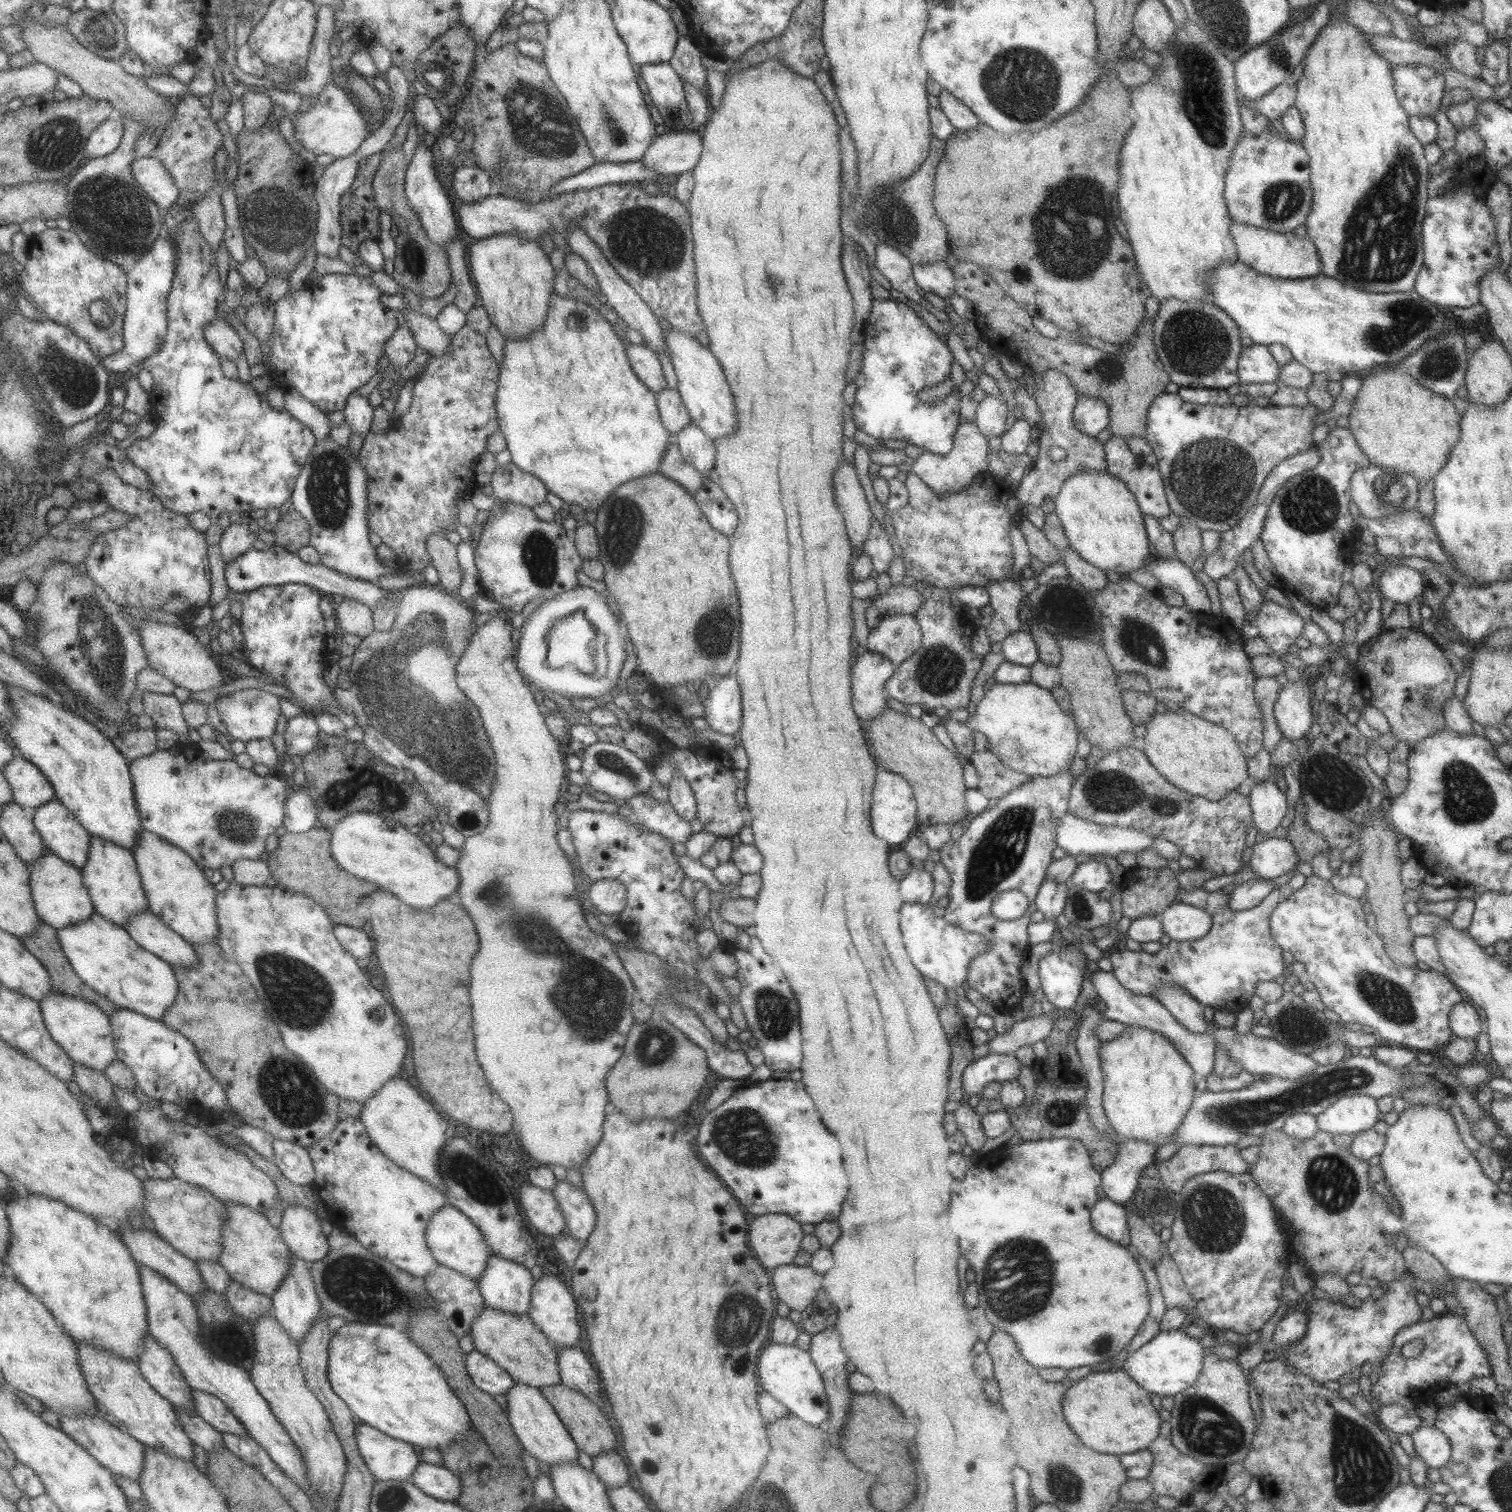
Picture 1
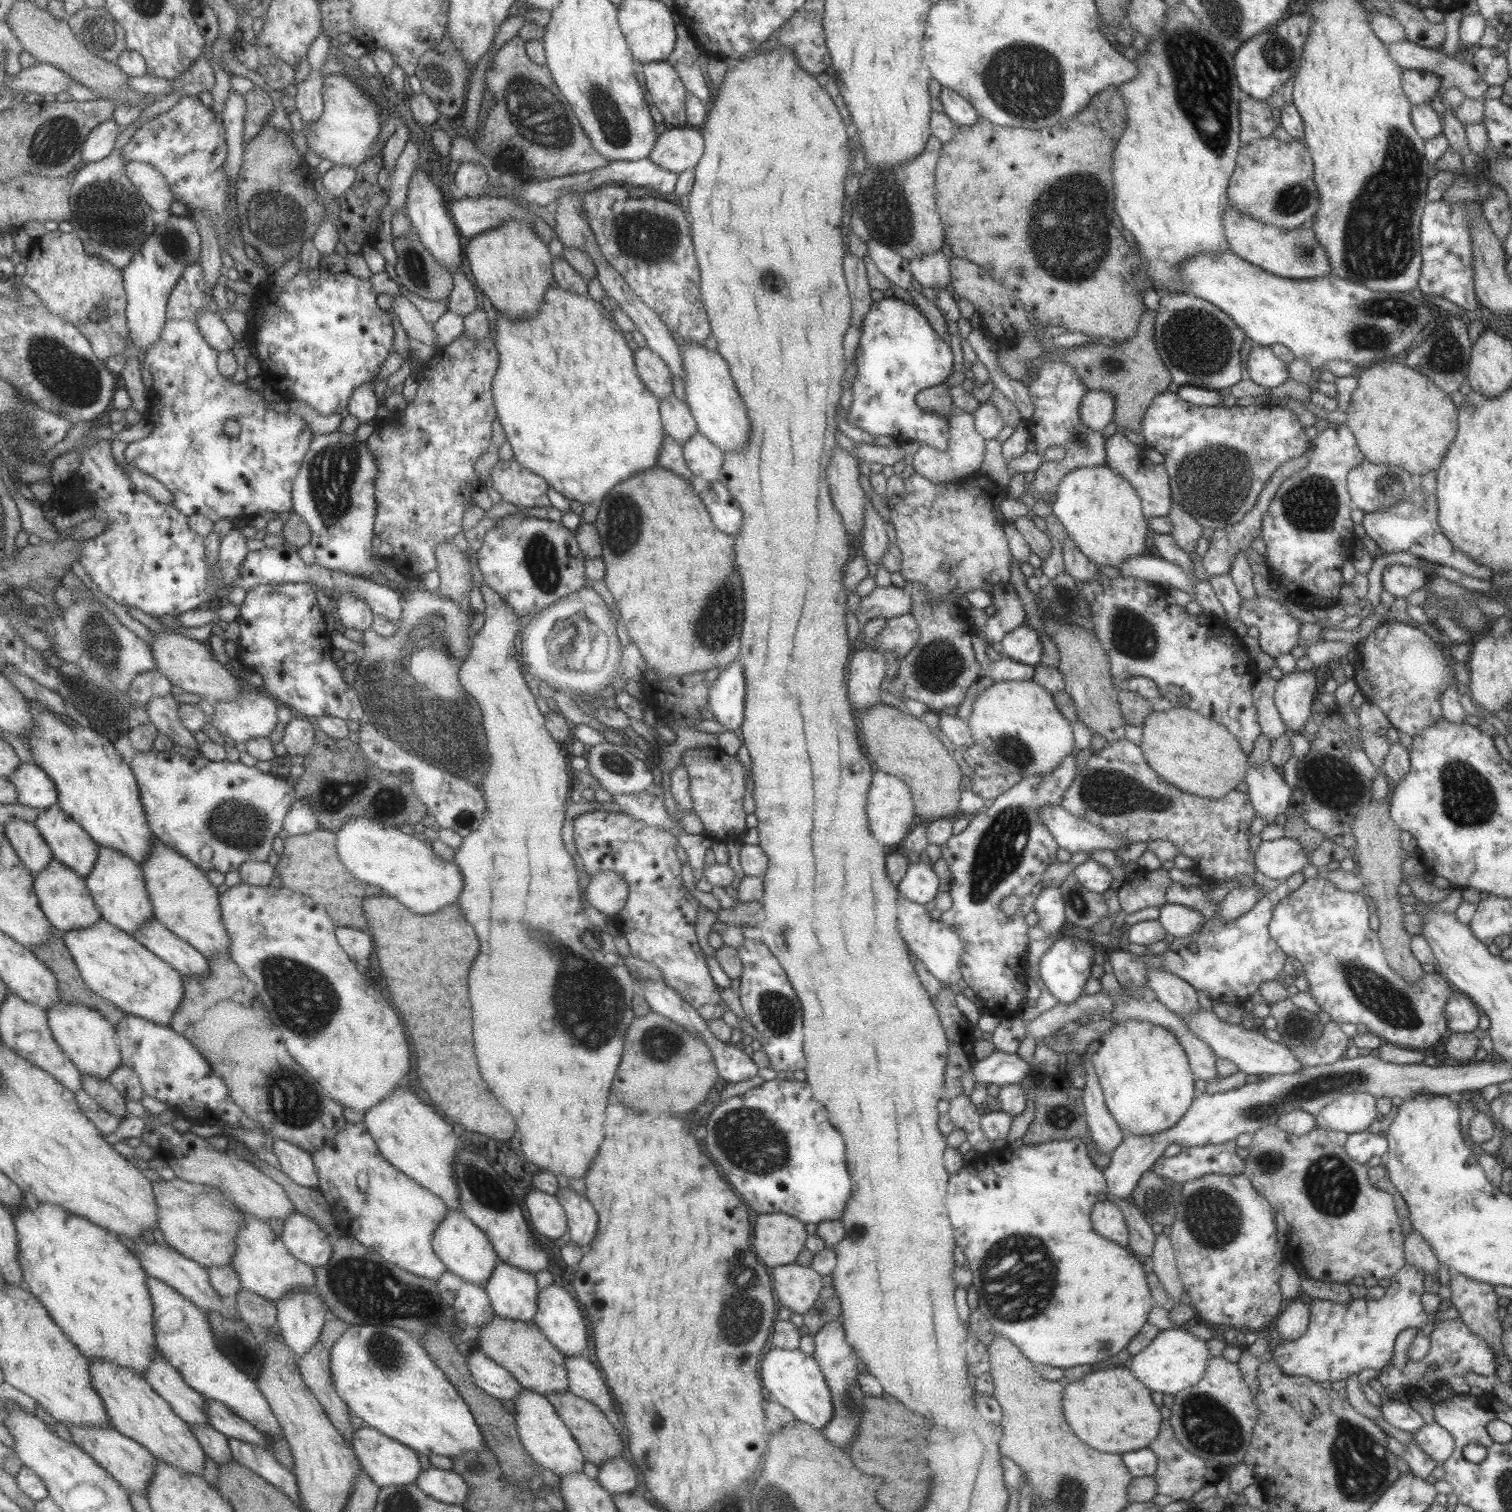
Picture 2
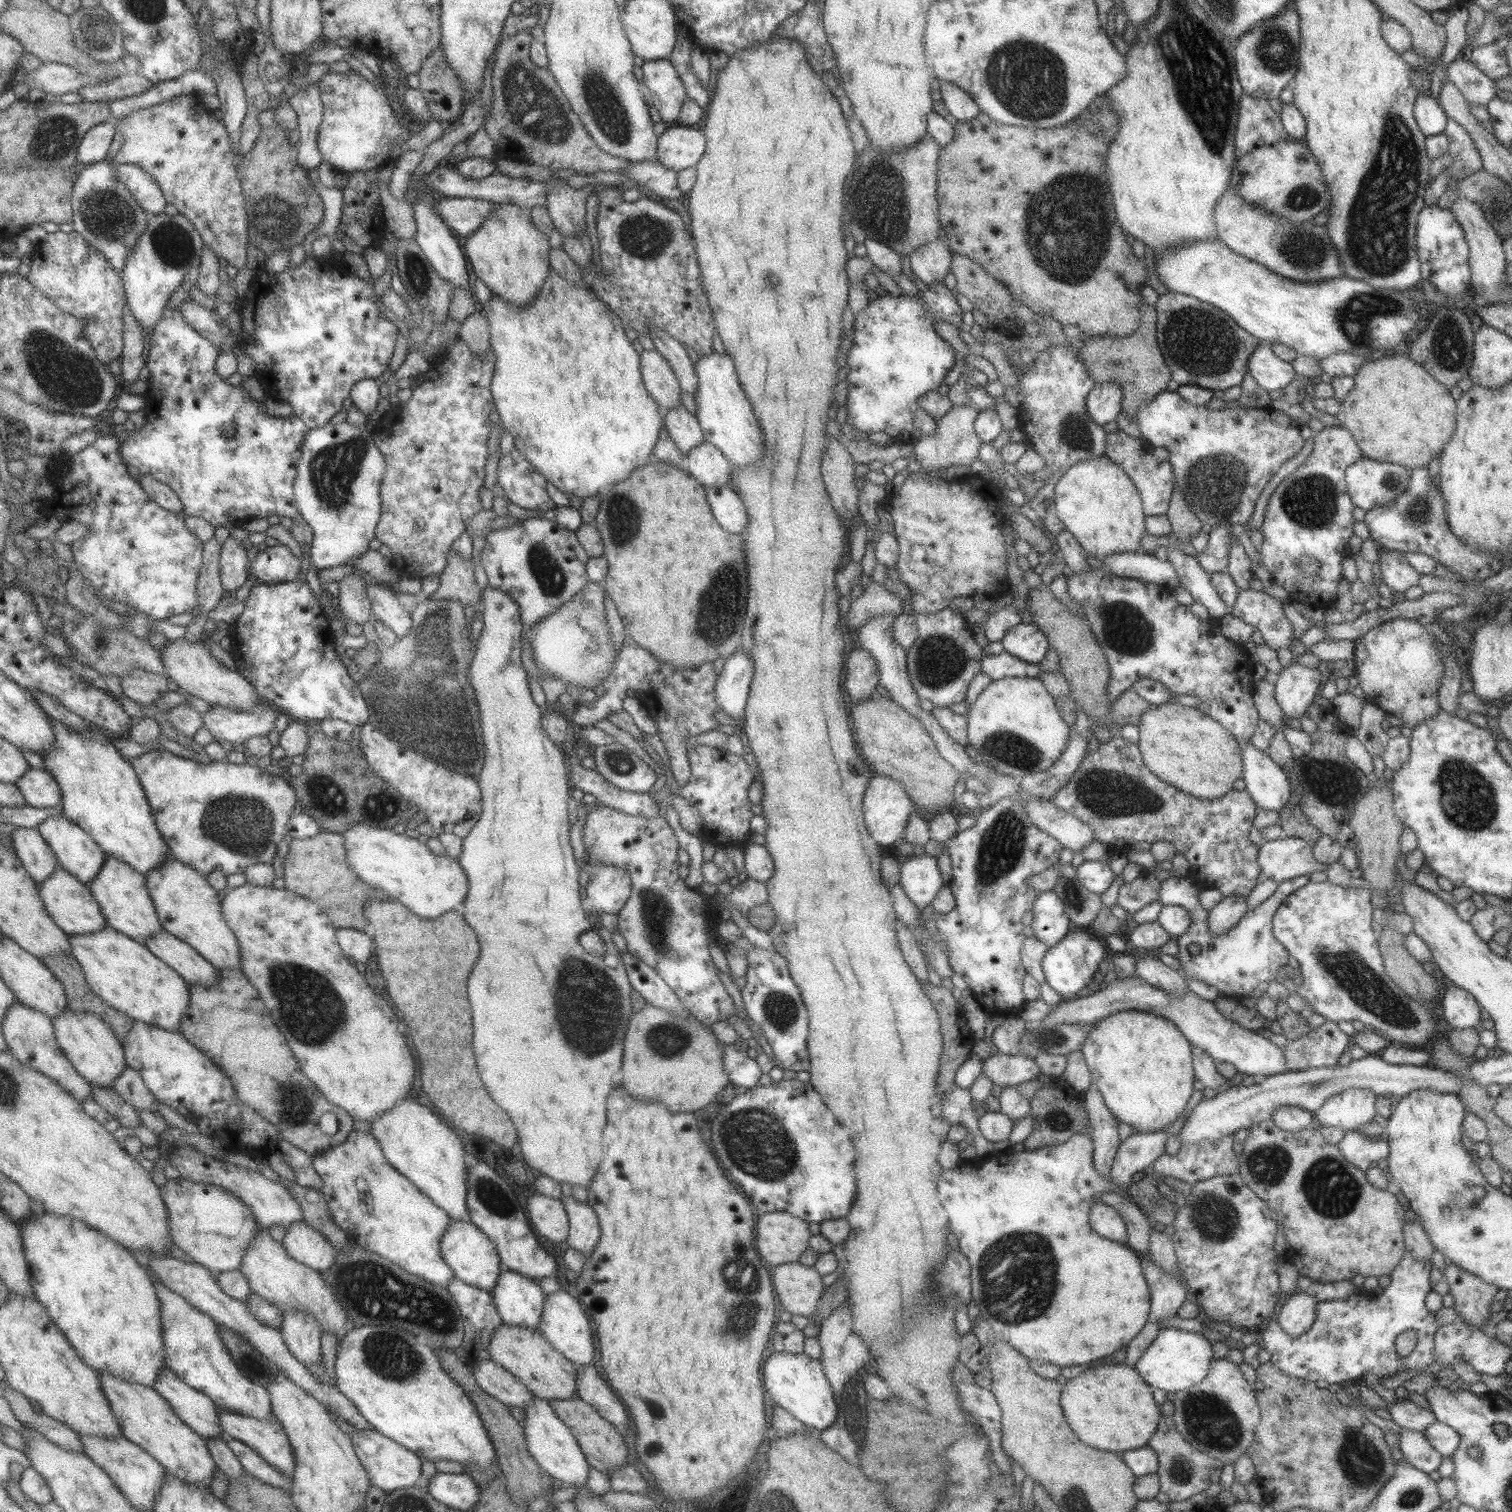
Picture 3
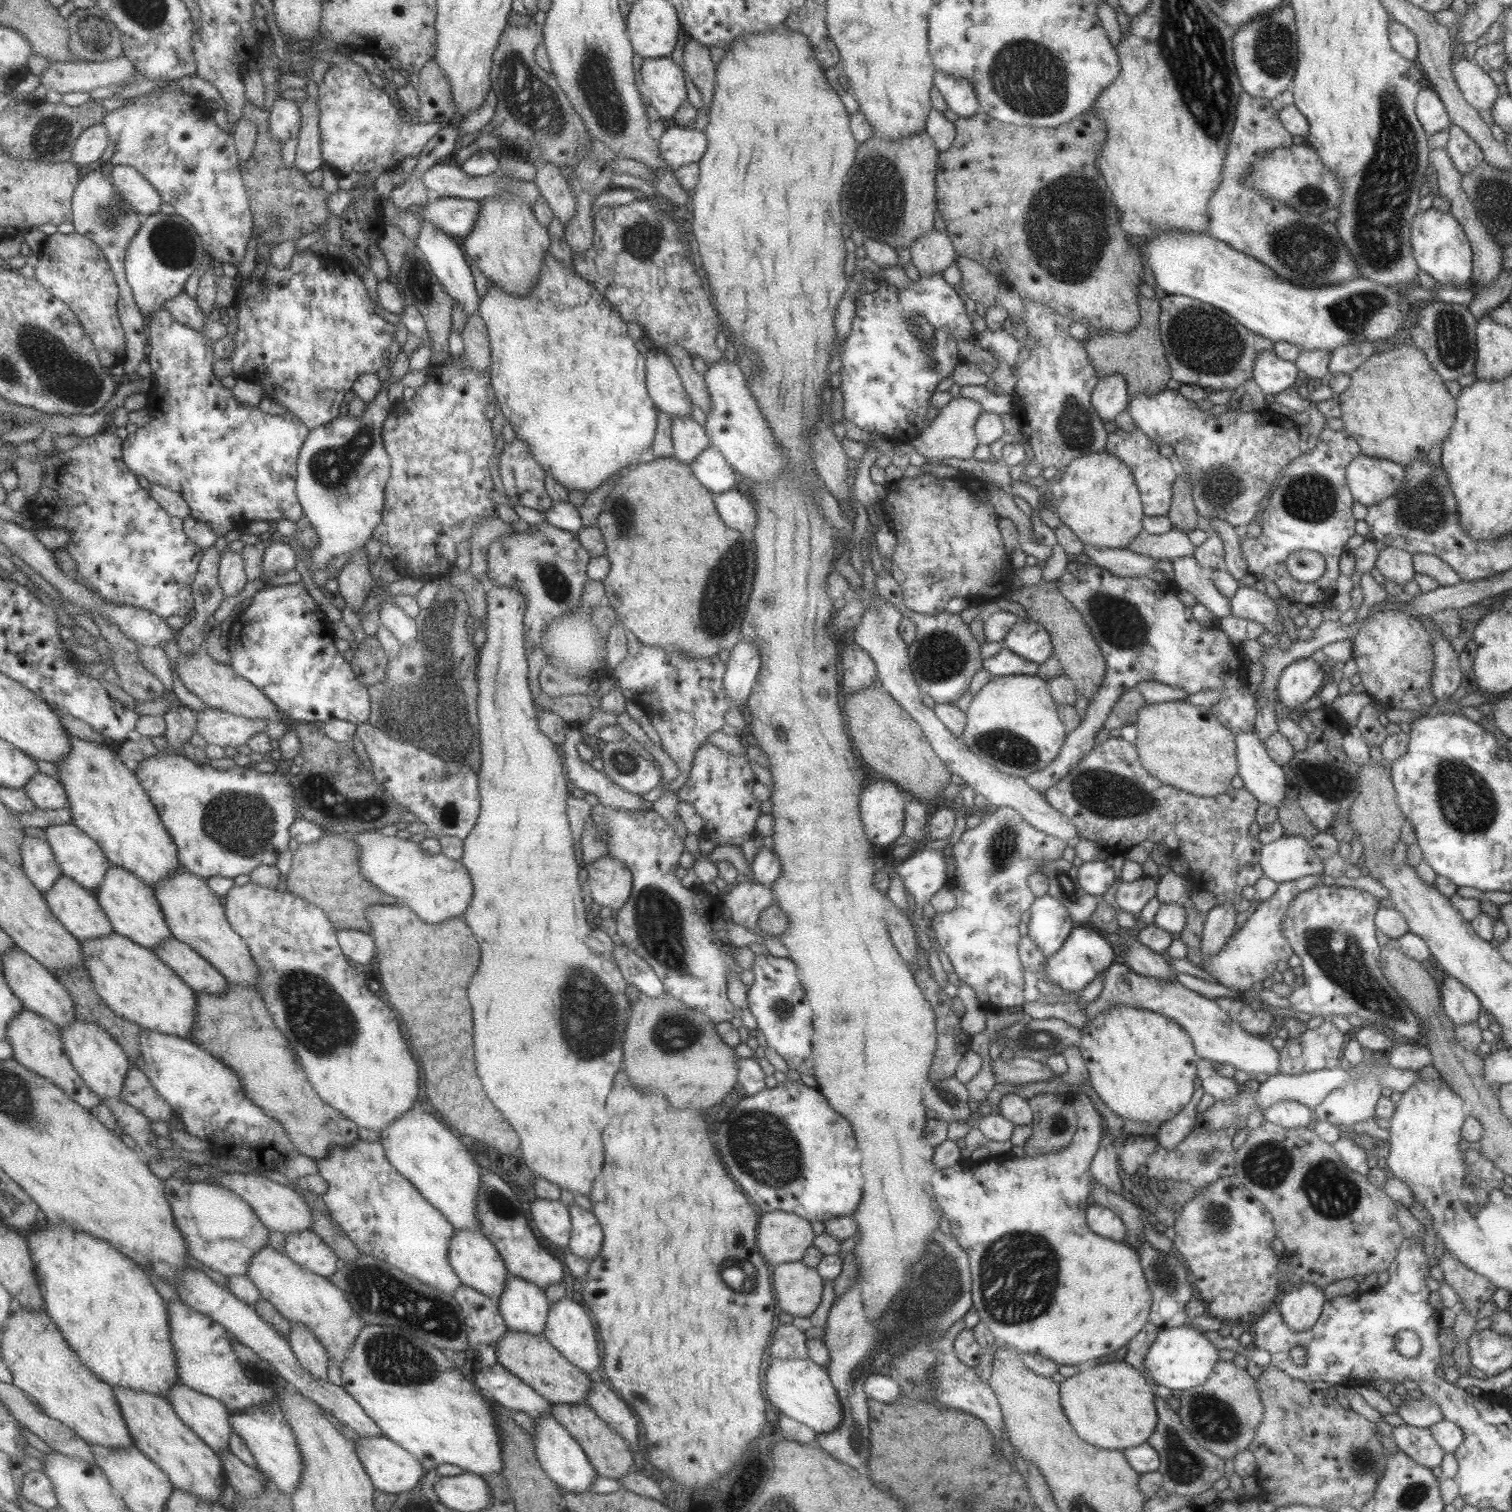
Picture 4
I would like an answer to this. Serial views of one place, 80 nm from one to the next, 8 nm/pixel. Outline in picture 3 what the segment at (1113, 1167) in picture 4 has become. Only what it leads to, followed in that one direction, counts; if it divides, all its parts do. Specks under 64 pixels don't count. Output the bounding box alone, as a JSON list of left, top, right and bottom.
[1082,1083,1120,1180]

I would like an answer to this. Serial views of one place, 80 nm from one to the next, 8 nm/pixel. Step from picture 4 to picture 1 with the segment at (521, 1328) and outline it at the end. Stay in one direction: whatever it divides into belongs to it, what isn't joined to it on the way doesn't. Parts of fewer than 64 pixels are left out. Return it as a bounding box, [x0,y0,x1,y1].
[476,1252,533,1314]

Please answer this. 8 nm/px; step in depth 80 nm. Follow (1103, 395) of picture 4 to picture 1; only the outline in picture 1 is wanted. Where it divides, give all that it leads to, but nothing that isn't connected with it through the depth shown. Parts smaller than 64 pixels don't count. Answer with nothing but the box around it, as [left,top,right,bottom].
[1072,396,1109,438]

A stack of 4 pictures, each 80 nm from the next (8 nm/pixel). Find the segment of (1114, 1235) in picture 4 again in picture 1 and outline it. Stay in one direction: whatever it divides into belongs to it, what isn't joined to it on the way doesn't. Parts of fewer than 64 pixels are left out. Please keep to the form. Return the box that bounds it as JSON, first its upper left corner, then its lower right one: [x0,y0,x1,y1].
[1090,1197,1130,1247]

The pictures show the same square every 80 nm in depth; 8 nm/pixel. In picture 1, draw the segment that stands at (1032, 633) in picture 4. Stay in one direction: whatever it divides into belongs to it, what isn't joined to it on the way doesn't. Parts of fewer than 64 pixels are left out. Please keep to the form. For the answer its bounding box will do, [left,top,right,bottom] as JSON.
[1000,630,1039,666]

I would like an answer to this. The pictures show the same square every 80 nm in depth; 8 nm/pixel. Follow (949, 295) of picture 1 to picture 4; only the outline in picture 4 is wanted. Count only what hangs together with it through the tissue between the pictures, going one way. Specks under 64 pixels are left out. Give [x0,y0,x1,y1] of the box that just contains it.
[908,229,957,276]

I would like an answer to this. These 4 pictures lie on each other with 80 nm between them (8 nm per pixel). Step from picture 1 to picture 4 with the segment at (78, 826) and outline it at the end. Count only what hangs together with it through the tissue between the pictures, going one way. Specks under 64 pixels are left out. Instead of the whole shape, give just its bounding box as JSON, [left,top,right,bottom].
[44,823,113,893]

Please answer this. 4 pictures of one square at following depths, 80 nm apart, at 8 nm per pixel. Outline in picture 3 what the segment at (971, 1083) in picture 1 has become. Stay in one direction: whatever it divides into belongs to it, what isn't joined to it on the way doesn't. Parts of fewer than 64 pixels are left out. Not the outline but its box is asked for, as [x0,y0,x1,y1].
[981,1053,1041,1087]

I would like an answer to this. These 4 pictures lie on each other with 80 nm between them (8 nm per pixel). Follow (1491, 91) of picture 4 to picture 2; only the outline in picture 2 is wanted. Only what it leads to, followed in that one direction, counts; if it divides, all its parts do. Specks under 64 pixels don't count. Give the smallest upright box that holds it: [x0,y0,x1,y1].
[1387,41,1489,98]

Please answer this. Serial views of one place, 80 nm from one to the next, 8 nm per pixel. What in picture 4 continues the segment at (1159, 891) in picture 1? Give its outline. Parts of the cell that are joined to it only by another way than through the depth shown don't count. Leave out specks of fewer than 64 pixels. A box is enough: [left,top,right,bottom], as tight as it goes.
[1113,875,1157,915]

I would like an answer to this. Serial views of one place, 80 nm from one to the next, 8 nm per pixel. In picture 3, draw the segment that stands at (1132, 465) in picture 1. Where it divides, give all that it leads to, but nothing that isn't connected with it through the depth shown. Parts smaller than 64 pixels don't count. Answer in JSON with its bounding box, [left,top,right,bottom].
[1104,431,1174,516]

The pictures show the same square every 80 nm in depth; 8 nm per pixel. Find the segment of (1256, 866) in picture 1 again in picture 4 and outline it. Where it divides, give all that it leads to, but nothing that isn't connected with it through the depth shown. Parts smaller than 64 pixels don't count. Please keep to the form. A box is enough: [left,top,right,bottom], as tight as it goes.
[1260,834,1322,884]

